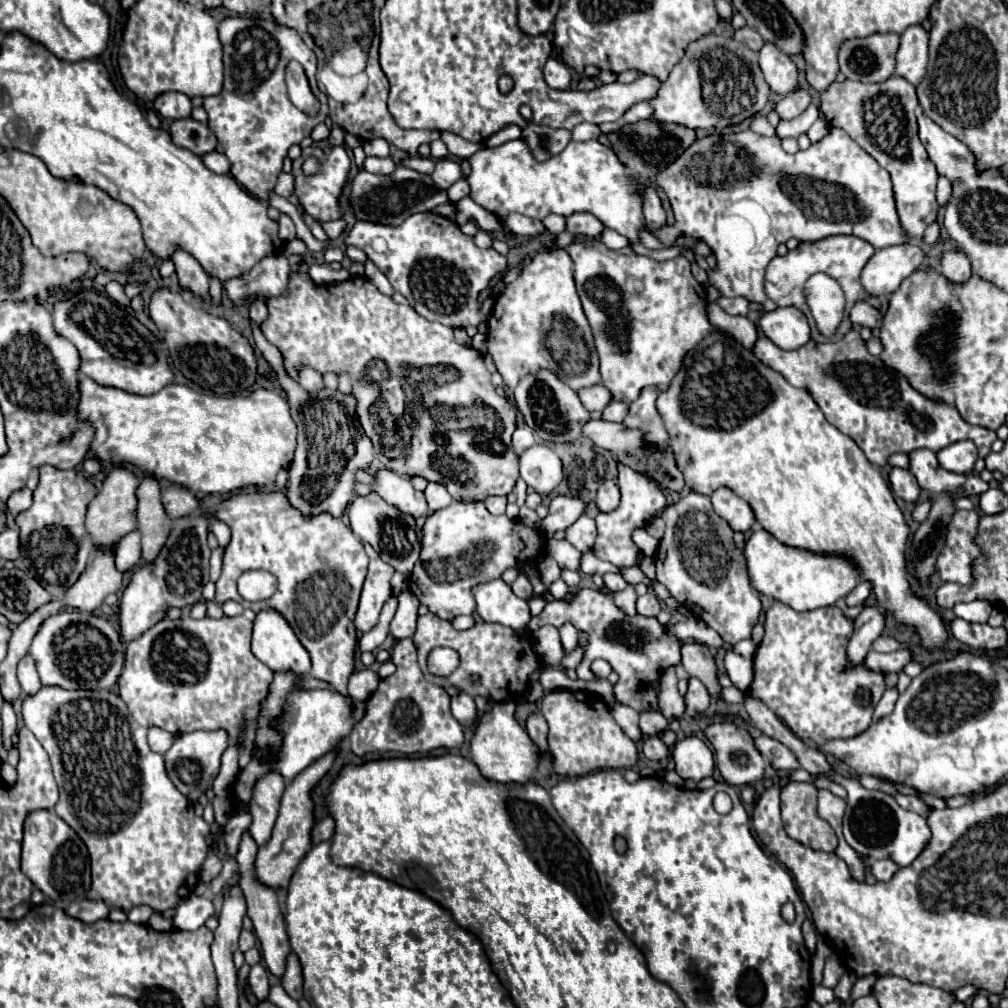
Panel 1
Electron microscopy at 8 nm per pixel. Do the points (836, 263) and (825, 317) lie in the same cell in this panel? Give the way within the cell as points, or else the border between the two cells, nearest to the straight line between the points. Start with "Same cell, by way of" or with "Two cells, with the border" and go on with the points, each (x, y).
Two cells, with the border (810, 318), (805, 292), (807, 281), (811, 277), (818, 275), (832, 277), (834, 280), (837, 280), (845, 294), (845, 312), (840, 327), (831, 338)

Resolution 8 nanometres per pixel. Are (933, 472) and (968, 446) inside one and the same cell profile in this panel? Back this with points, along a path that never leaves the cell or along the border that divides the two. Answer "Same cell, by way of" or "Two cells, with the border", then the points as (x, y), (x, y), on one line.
Two cells, with the border (937, 453), (938, 462), (940, 463), (940, 466), (944, 468), (944, 470), (949, 470), (950, 472), (955, 472), (956, 474), (973, 473)

